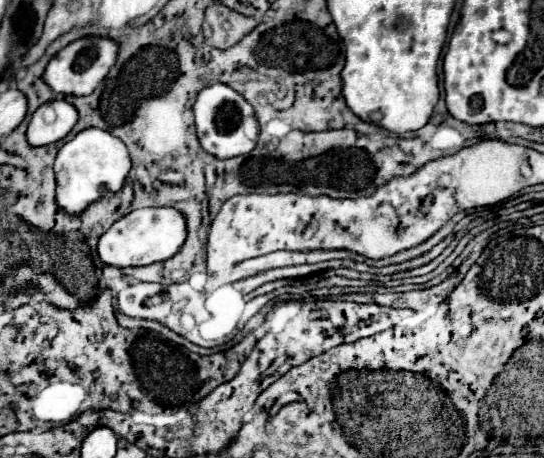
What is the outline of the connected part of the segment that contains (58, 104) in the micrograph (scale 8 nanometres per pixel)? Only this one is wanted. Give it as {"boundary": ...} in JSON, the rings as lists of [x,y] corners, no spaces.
{"boundary":[[[55,99],[41,105],[27,127],[27,143],[33,147],[49,145],[63,139],[77,123],[77,111],[65,99]]]}

